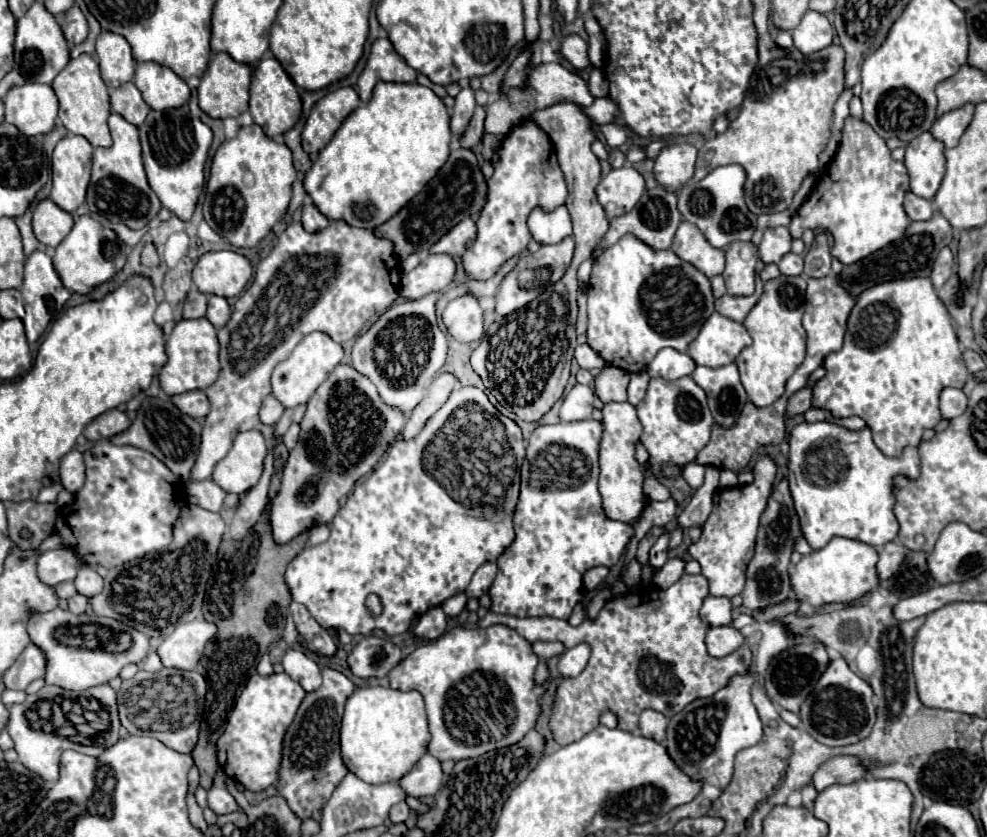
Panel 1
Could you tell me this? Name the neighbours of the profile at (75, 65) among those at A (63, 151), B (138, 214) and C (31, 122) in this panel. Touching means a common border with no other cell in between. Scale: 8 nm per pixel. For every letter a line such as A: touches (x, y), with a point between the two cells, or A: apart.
A: touches (84, 138)
B: touches (109, 133)
C: touches (57, 100)

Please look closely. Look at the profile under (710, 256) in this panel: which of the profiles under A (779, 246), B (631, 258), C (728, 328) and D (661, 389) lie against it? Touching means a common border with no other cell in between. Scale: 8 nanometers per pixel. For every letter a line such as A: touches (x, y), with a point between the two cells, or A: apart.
A: apart
B: touches (690, 262)
C: apart
D: apart

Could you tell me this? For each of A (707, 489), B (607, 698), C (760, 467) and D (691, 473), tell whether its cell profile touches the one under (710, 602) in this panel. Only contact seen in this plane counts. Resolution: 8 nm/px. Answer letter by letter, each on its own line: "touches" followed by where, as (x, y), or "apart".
A: apart
B: touches (699, 612)
C: touches (720, 596)
D: apart

